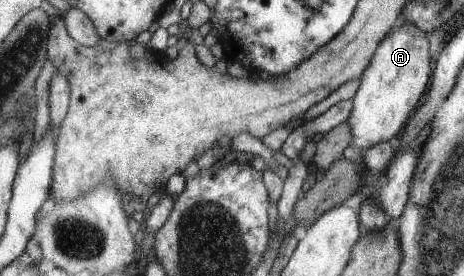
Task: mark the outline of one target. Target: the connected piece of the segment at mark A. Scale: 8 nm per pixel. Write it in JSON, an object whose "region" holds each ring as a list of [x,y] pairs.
{"region":[[[401,22],[391,36],[381,42],[369,68],[360,77],[353,98],[353,108],[347,124],[351,127],[351,144],[359,150],[369,150],[379,142],[389,142],[399,134],[409,114],[417,108],[431,78],[431,46],[427,34],[411,22]]]}

